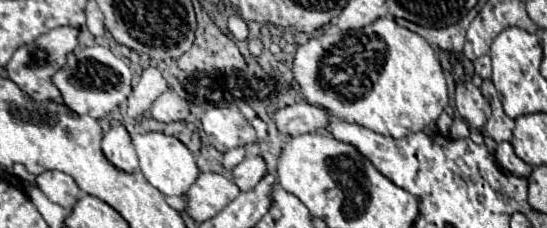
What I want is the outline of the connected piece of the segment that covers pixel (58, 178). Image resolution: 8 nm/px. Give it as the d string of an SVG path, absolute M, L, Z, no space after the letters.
M46 171L36 177L36 187L56 205L72 209L80 199L80 187L76 181L60 171Z

